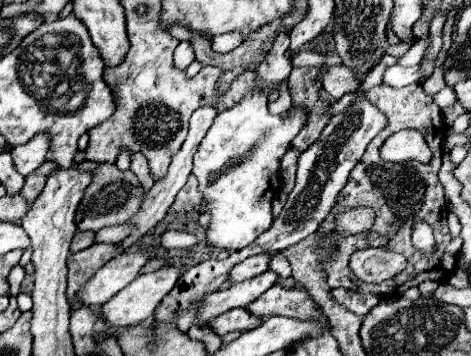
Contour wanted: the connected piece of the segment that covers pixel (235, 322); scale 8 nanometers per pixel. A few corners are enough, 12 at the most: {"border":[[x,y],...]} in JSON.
{"border":[[234,309],[206,323],[218,337],[254,329],[260,319]]}

